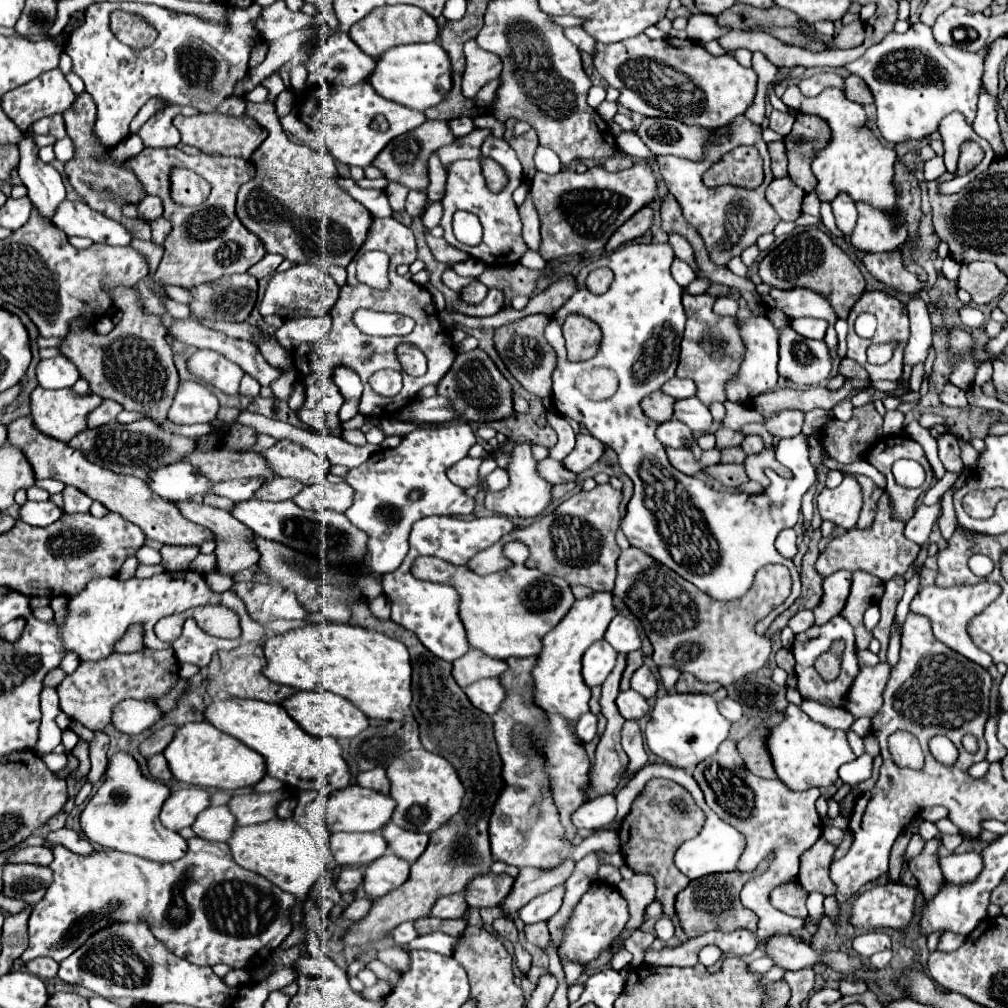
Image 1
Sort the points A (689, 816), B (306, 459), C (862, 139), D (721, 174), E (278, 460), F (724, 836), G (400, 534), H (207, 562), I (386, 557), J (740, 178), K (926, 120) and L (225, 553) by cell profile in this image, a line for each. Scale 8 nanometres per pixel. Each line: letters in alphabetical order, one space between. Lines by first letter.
A
B E
C
D J
F
G I
H
K
L

